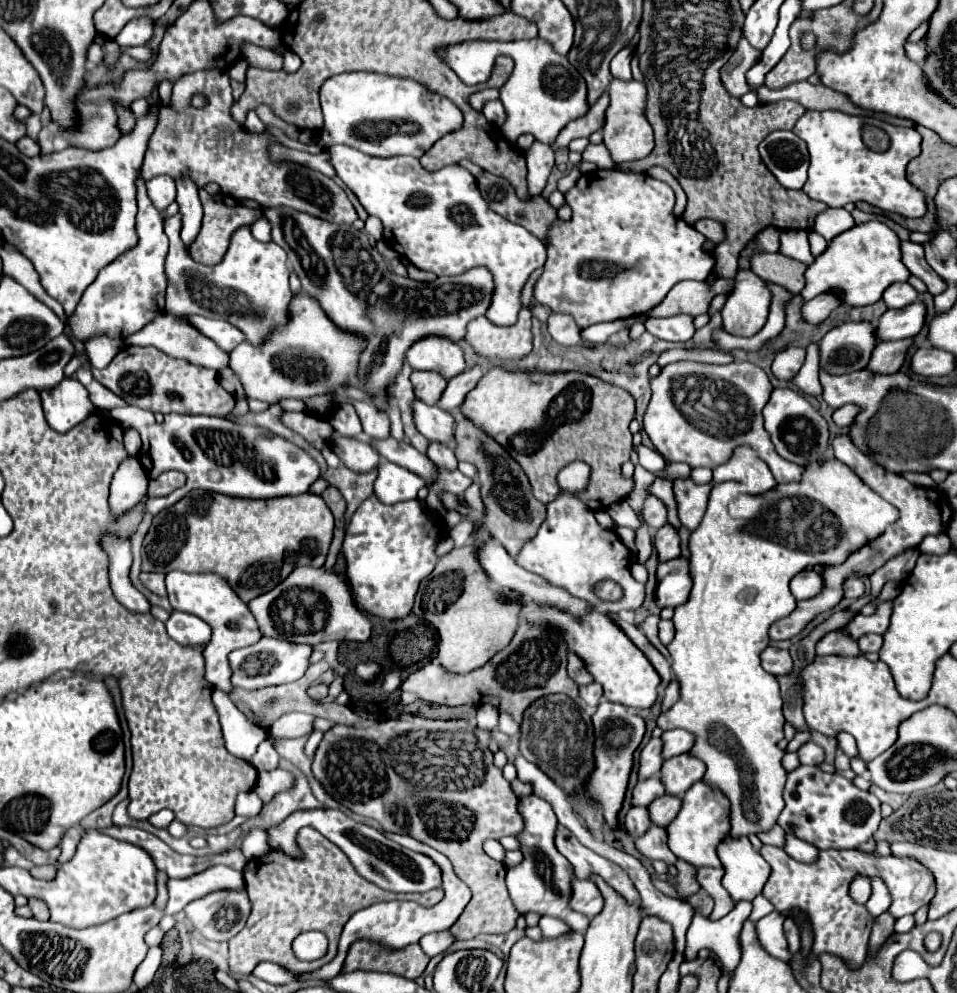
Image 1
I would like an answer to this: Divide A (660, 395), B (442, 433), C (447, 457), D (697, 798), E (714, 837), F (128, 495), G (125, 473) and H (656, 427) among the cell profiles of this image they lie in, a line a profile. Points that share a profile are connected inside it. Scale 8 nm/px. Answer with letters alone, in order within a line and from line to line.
A H
B
C
D E
F G

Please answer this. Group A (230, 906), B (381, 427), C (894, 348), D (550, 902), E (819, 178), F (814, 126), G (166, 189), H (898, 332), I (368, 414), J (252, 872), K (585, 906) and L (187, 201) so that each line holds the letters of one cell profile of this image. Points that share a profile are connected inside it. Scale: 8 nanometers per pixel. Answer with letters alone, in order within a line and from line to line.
A
B I
C
D
E F
G
H
J
K
L

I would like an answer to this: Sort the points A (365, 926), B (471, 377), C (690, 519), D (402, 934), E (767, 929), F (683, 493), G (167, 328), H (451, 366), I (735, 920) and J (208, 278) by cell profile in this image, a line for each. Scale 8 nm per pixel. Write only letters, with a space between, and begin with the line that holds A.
A D
B
C F
E
G
H
I
J

